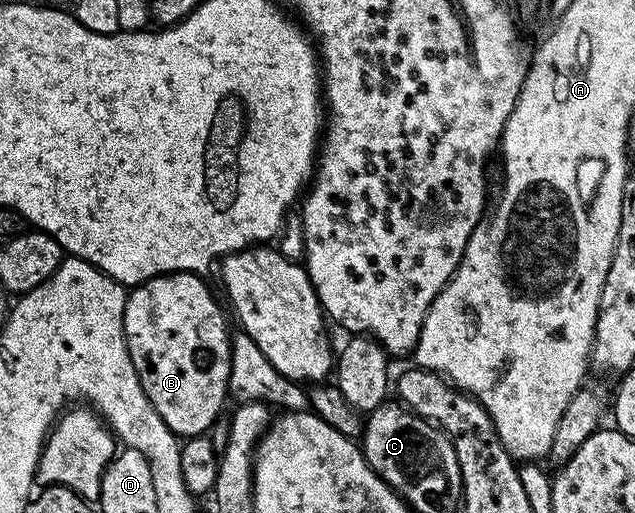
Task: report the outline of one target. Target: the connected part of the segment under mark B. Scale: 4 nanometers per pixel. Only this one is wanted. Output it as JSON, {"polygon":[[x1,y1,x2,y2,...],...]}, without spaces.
{"polygon":[[172,273,169,275,154,275,151,279,143,283,134,284,128,290,127,300,125,301,125,337,127,338,127,348,129,357,133,361,133,369,137,369,137,377,141,381,141,389,145,397,149,397,151,407,157,409,161,421,169,425,169,429,177,437,190,437,202,435,210,432,220,418,219,410,223,407,223,402,228,402,227,382,229,381,229,369,231,368,231,336,232,328,227,328,227,319,223,316,223,311,219,308,219,303,215,300,215,295,202,283,200,276,195,273]]}

